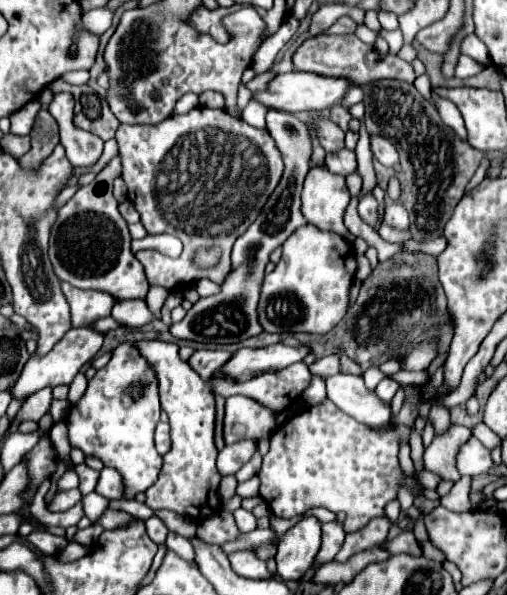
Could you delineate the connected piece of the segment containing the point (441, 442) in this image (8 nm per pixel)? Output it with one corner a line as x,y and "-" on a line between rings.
451,424
443,434
435,436
433,442
427,446
423,460
425,468
439,474
443,480
457,482
461,476
455,468
455,454
459,446
471,436
471,430
459,424

